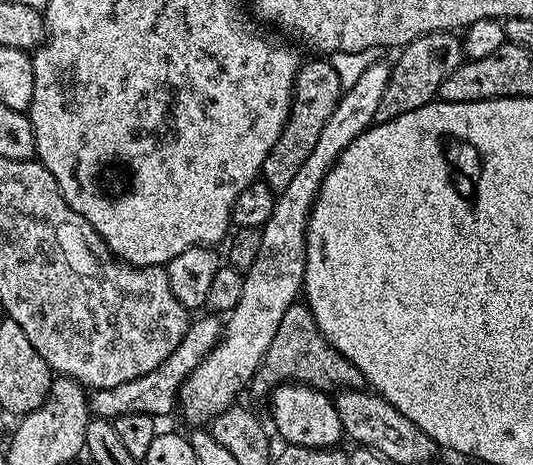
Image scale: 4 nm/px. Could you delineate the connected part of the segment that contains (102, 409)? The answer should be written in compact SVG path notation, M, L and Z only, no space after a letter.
M207 315L191 322L178 347L154 371L142 375L138 379L130 379L130 383L118 383L118 387L97 389L91 394L90 409L97 417L115 419L127 413L145 413L157 419L163 419L172 408L177 408L180 389L189 375L202 363L206 355L212 353L215 345L219 345L222 336L222 321L219 316Z

